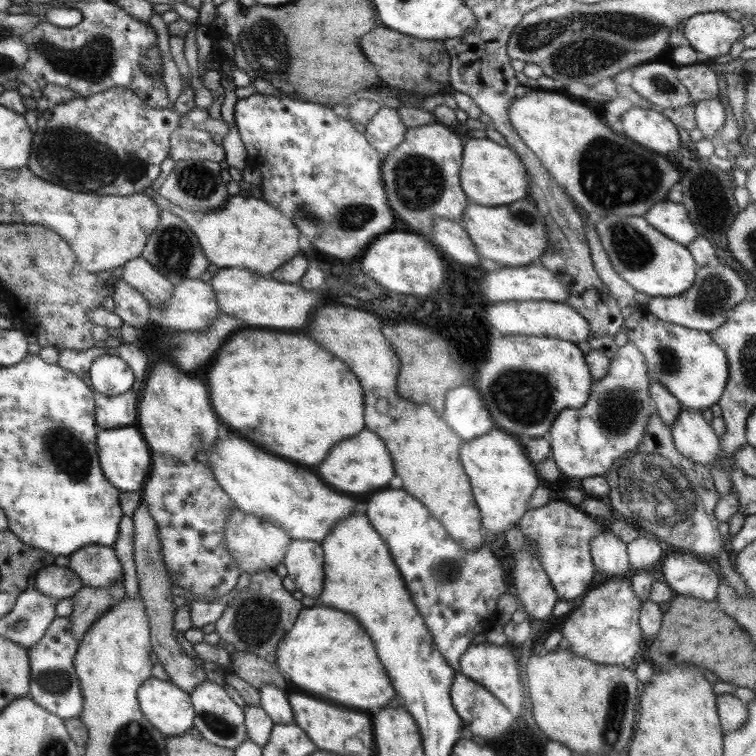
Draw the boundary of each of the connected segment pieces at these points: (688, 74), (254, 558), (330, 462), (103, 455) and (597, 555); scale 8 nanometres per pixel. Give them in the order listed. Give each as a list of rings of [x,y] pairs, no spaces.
[[[706,63],[676,67],[677,80],[689,92],[691,105],[702,100],[718,100],[717,75]]]
[[[238,509],[228,514],[222,535],[222,549],[228,552],[241,573],[247,572],[250,575],[267,569],[273,571],[277,564],[282,563],[291,542],[289,535],[282,528]]]
[[[361,430],[357,438],[349,438],[345,442],[335,444],[329,450],[329,456],[317,466],[317,474],[329,486],[343,490],[343,492],[353,492],[353,494],[361,494],[361,492],[369,492],[369,490],[387,486],[387,482],[395,476],[387,448],[379,440],[379,436],[375,436],[369,430]]]
[[[137,426],[111,430],[98,429],[96,446],[100,469],[109,484],[119,492],[140,492],[150,472],[150,452]]]
[[[601,534],[589,543],[593,567],[605,576],[623,577],[629,570],[626,543],[612,535]]]

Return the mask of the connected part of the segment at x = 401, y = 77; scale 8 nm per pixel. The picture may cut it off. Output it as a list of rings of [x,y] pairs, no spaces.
[[[373,28],[369,34],[365,34],[359,40],[361,52],[367,56],[372,66],[377,68],[379,78],[393,86],[402,95],[415,92],[417,97],[437,94],[449,88],[448,68],[449,58],[443,50],[441,40],[415,40],[409,36],[403,36],[400,32],[391,32],[387,28]]]

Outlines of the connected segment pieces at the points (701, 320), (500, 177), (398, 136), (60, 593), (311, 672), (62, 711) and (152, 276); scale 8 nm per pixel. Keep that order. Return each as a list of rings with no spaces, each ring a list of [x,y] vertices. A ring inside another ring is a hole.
[[[717,263],[716,266],[696,267],[691,286],[685,292],[672,297],[649,297],[646,307],[663,322],[710,333],[722,326],[727,320],[727,313],[746,299],[746,287],[737,273],[728,265]]]
[[[471,137],[463,144],[458,177],[460,187],[471,203],[494,207],[527,198],[528,182],[519,158],[509,147],[501,146],[487,137]]]
[[[383,106],[364,124],[364,128],[363,134],[369,146],[384,156],[388,156],[403,140],[407,130],[400,123],[396,109]]]
[[[55,564],[40,568],[33,577],[33,588],[57,600],[72,597],[84,585],[69,567]]]
[[[325,606],[303,608],[293,628],[275,650],[275,656],[275,666],[287,672],[293,686],[301,692],[329,696],[323,700],[333,700],[351,708],[377,708],[397,701],[397,694],[375,656],[373,642],[351,614]]]
[[[56,616],[43,633],[43,636],[41,636],[39,642],[26,648],[30,672],[28,697],[47,712],[63,720],[79,717],[83,708],[82,690],[73,664],[78,642],[73,640],[70,628],[68,618]]]
[[[141,256],[122,264],[119,278],[139,292],[153,310],[164,306],[174,289],[174,285]]]

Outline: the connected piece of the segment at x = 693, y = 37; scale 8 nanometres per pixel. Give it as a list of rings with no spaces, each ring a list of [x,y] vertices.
[[[722,12],[695,14],[686,20],[684,37],[705,60],[728,54],[733,42],[740,39],[742,26]]]

